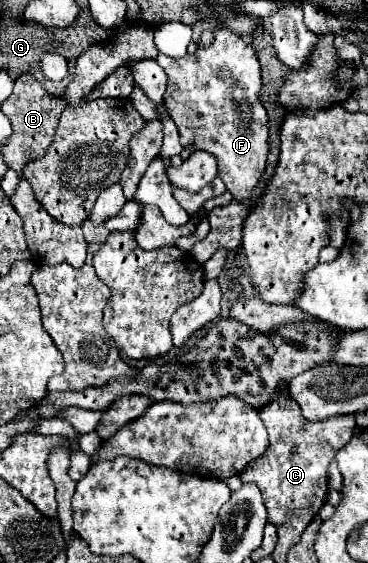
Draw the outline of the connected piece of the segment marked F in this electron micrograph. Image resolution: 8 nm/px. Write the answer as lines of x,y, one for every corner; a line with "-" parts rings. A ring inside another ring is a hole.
218,27
216,39
210,47
198,47
194,53
186,53
180,59
170,59
168,55
158,55
156,59
168,75
168,87
164,93
164,105
178,127
182,147
194,147
194,151
208,151
218,161
218,177
224,181
226,189
232,193
234,201
242,201
252,195
254,187
262,179
268,159
268,115
260,103
260,63
250,43
244,37
232,33
226,27

